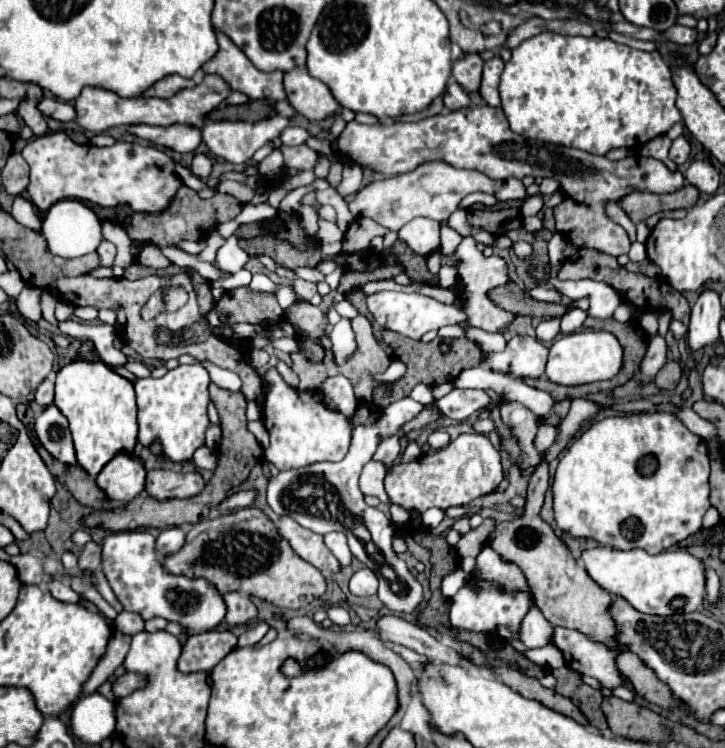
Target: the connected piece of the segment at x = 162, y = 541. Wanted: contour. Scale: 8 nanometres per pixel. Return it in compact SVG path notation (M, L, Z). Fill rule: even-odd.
M179 527L163 529L157 537L157 553L159 557L169 557L171 553L177 553L185 543L185 531Z

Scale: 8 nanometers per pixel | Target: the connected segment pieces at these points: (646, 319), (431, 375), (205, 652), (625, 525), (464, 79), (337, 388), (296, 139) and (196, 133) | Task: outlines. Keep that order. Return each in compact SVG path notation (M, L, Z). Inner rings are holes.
M647 312L643 314L640 318L640 323L642 328L650 335L656 335L658 331L658 321L653 312Z
M383 331L383 341L393 349L393 355L395 359L399 359L401 363L407 365L407 371L403 377L399 377L395 383L391 383L387 389L383 387L375 387L373 389L373 401L381 407L387 407L389 403L401 399L401 397L407 397L411 393L411 389L417 385L417 383L425 383L429 387L435 387L439 383L445 383L445 381L453 381L463 369L469 369L469 367L475 367L481 363L481 351L477 349L477 345L469 339L435 339L431 343L423 343L423 341L413 341L413 339L405 339L403 335L395 333L395 331ZM439 343L447 343L449 345L449 351L443 353L439 349Z
M209 631L203 635L189 635L183 647L179 669L185 673L211 671L237 645L231 631Z
M669 411L617 415L593 423L559 459L553 477L553 513L557 527L571 537L593 539L601 545L613 545L615 549L639 547L651 555L661 553L697 533L709 507L707 443Z
M465 55L453 65L453 77L457 83L467 91L479 91L481 87L481 69L483 69L483 59L479 55Z
M339 377L339 379L341 381L323 381L321 389L323 389L325 395L329 395L335 401L335 405L339 407L341 413L345 413L347 417L351 417L353 411L355 411L355 405L359 401L357 401L357 397L353 393L351 383L345 377Z
M287 127L287 129L281 133L283 145L289 145L289 147L293 147L293 145L303 145L307 139L309 139L309 133L307 133L305 129L301 129L301 127Z
M131 125L127 127L129 133L147 139L155 145L173 149L177 153L191 153L201 143L201 129L195 125L169 125L169 127L157 127L157 125Z

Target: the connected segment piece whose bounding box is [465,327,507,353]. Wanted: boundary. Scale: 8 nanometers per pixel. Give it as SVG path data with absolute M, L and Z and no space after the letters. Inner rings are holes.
M465 327L467 331L467 337L481 343L483 351L489 353L489 351L503 351L505 349L505 337L501 333L487 333L483 329L471 329L471 327Z

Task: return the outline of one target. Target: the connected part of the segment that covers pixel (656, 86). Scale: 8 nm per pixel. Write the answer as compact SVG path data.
M543 31L543 33L539 33L539 35L535 35L527 41L523 41L519 47L513 49L513 55L511 55L509 63L505 63L499 93L501 93L501 109L507 117L513 133L523 135L525 139L539 139L539 141L545 141L545 143L577 147L577 149L583 149L583 151L593 153L593 155L605 155L609 149L617 149L617 147L635 147L635 143L637 143L637 147L645 145L647 141L651 141L659 135L665 135L675 123L681 121L681 113L675 107L677 89L671 81L671 69L663 61L663 57L657 51L651 51L651 53L637 51L637 49L631 49L627 45L619 45L619 43L613 43L611 39L601 39L601 37L595 37L595 35L593 37L581 37L581 35L565 37L565 35L553 33L553 31Z

